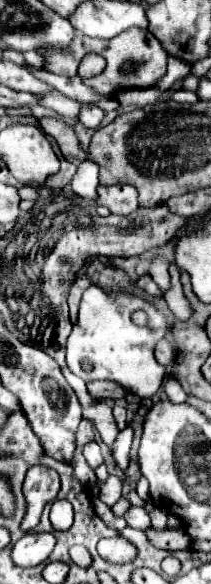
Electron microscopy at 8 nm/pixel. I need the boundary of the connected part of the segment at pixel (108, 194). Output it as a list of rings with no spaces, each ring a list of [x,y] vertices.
[[[99,185],[95,205],[107,207],[113,215],[131,215],[139,207],[137,189],[133,185],[119,185],[119,187]]]

